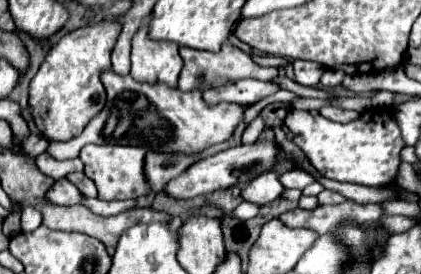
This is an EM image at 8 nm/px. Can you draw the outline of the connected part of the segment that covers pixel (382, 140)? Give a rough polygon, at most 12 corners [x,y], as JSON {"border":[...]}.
{"border":[[292,109],[284,125],[324,177],[396,181],[404,141],[394,111],[350,123]]}

